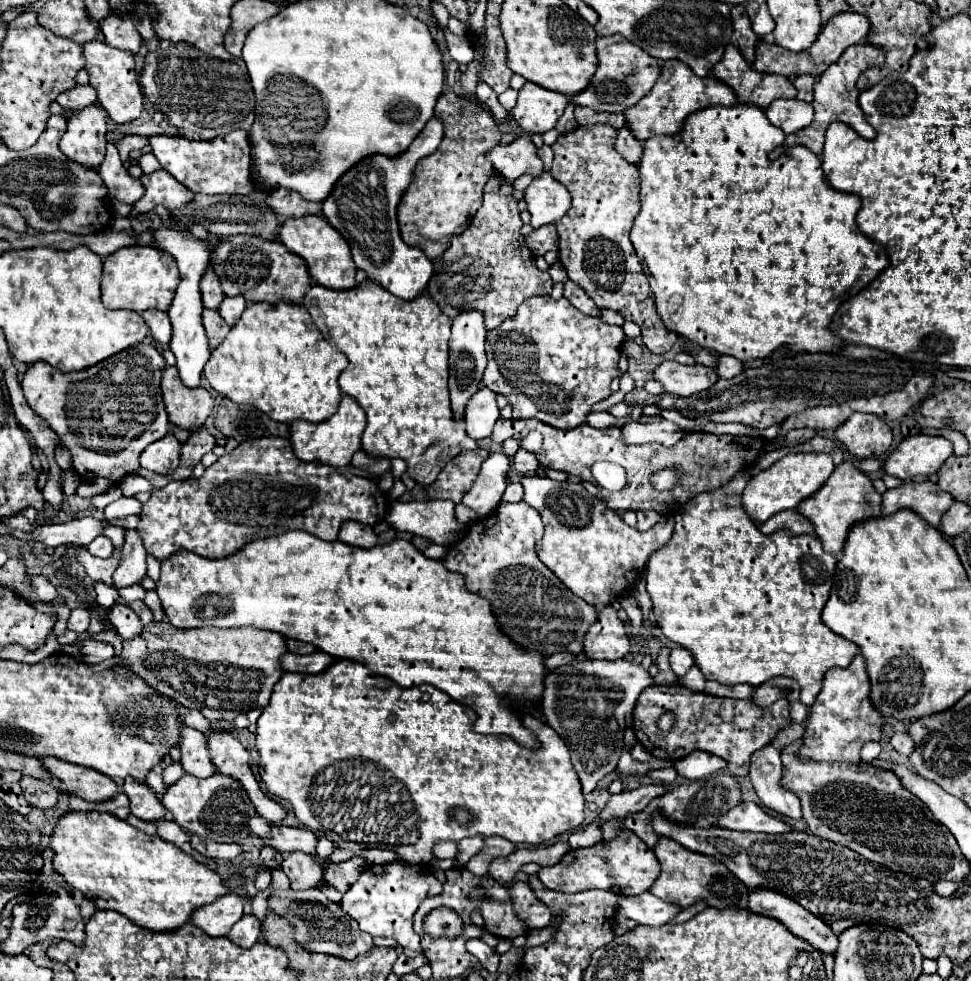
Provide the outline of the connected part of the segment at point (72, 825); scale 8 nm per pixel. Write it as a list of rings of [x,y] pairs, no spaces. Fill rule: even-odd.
[[[66,813],[54,825],[50,851],[56,873],[60,873],[84,897],[92,899],[96,909],[118,911],[132,923],[150,931],[176,931],[190,921],[198,907],[214,903],[214,899],[232,893],[216,871],[198,863],[192,855],[186,855],[176,845],[166,843],[156,835],[148,835],[110,813]]]

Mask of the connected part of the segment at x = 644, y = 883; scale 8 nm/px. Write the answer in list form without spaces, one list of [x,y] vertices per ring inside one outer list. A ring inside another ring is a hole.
[[[620,831],[620,835],[606,843],[600,841],[594,847],[568,851],[558,865],[542,867],[538,871],[540,881],[546,889],[562,891],[562,893],[578,893],[586,889],[606,889],[614,891],[616,895],[640,895],[642,891],[648,891],[656,877],[660,875],[660,863],[650,847],[642,843],[636,835],[630,831]]]

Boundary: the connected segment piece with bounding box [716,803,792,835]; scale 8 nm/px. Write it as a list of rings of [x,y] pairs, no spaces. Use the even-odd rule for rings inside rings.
[[[740,803],[738,807],[722,815],[722,819],[718,819],[716,825],[732,831],[758,831],[758,833],[776,833],[776,835],[792,831],[784,821],[770,817],[756,803]]]

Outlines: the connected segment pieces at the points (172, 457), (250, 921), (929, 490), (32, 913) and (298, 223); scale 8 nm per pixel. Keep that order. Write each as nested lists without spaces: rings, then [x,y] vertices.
[[[172,433],[154,441],[140,455],[140,465],[160,475],[170,475],[178,467],[178,461],[180,461],[180,443]]]
[[[244,915],[230,931],[230,941],[240,945],[242,949],[250,949],[260,935],[260,921],[254,915]]]
[[[902,483],[896,489],[888,489],[882,495],[882,513],[892,515],[900,509],[910,509],[918,513],[924,521],[930,525],[938,525],[942,519],[942,513],[954,503],[952,495],[940,491],[934,483]]]
[[[56,887],[52,893],[42,893],[32,897],[28,903],[20,903],[14,907],[10,935],[2,943],[2,953],[6,955],[20,955],[30,945],[40,943],[44,939],[66,939],[74,945],[84,943],[84,921],[80,917],[80,909],[74,903],[74,899],[60,887]]]
[[[306,215],[306,217],[298,217],[298,219],[288,219],[284,223],[284,227],[280,227],[280,239],[294,255],[298,255],[306,261],[308,273],[318,285],[336,289],[336,291],[346,291],[356,285],[356,281],[354,281],[356,265],[352,261],[350,247],[342,239],[342,235],[338,235],[338,231],[334,231],[334,227],[330,227],[330,223],[326,223],[324,217]]]

